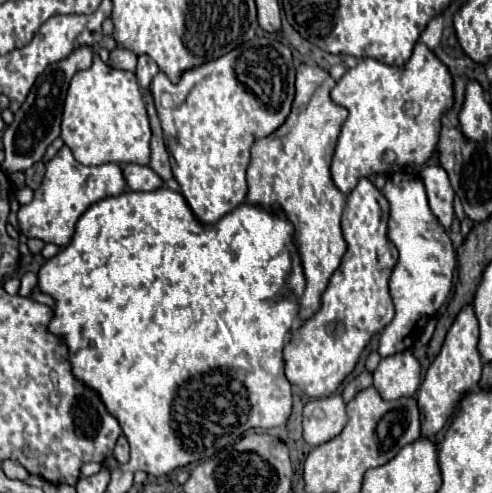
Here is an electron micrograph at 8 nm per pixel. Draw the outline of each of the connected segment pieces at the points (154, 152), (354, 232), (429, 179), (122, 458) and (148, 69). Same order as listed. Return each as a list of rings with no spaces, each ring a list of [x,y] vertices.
[[[145,95],[145,103],[147,103],[147,113],[149,113],[149,121],[151,121],[151,129],[153,129],[153,137],[151,137],[151,163],[149,167],[167,183],[173,175],[171,175],[171,167],[169,167],[169,155],[165,151],[163,145],[163,135],[161,135],[161,125],[153,107],[153,99],[151,95]]]
[[[363,177],[347,195],[341,219],[347,253],[321,297],[321,309],[293,331],[289,345],[283,349],[287,379],[309,397],[329,397],[335,393],[343,379],[355,369],[371,337],[393,321],[395,307],[389,295],[389,277],[397,263],[397,251],[387,237],[388,217],[383,217],[389,216],[389,203],[379,192]]]
[[[427,165],[421,169],[421,179],[427,189],[429,207],[439,225],[449,233],[453,223],[453,189],[449,185],[449,177],[439,165]]]
[[[121,435],[119,437],[119,441],[117,441],[117,445],[115,445],[115,459],[117,459],[117,463],[119,465],[125,465],[127,461],[129,461],[129,443],[127,443],[127,439]]]
[[[141,55],[139,57],[139,63],[137,63],[137,79],[139,79],[139,85],[143,87],[143,91],[149,91],[149,85],[151,85],[151,79],[159,73],[159,67],[153,59],[147,59],[147,55]]]

